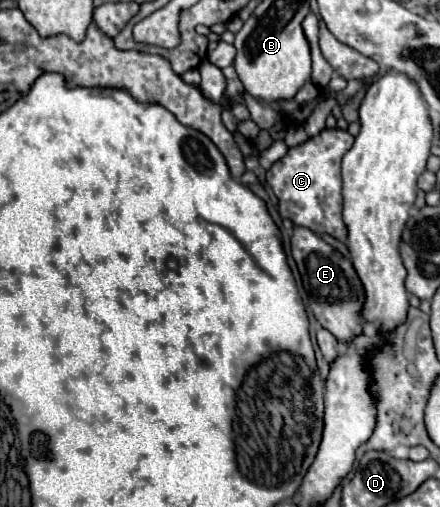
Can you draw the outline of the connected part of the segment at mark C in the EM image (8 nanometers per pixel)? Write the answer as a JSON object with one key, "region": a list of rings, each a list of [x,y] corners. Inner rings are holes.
{"region":[[[325,128],[317,136],[309,138],[307,142],[303,142],[295,148],[289,148],[287,154],[267,170],[265,178],[267,178],[267,184],[271,186],[273,194],[279,200],[277,208],[279,208],[281,218],[289,218],[295,226],[311,228],[317,234],[329,234],[341,242],[347,240],[347,228],[341,218],[341,204],[343,204],[343,198],[341,198],[341,158],[347,154],[347,150],[353,146],[353,142],[355,142],[355,138],[347,130]]]}

